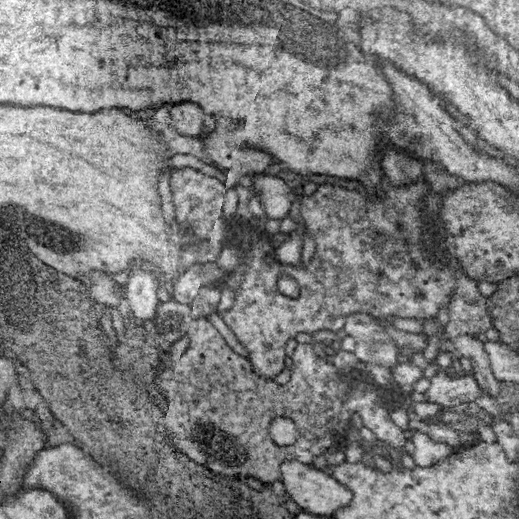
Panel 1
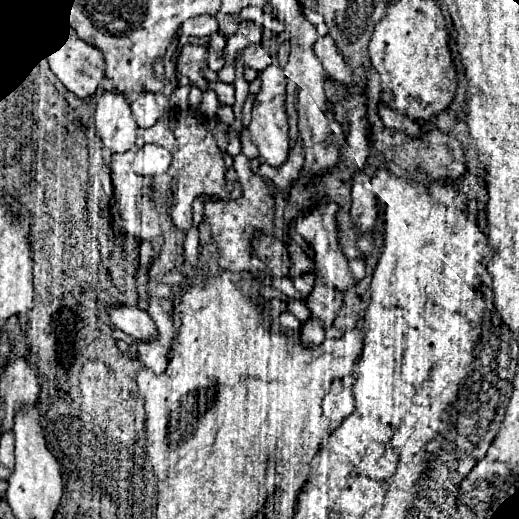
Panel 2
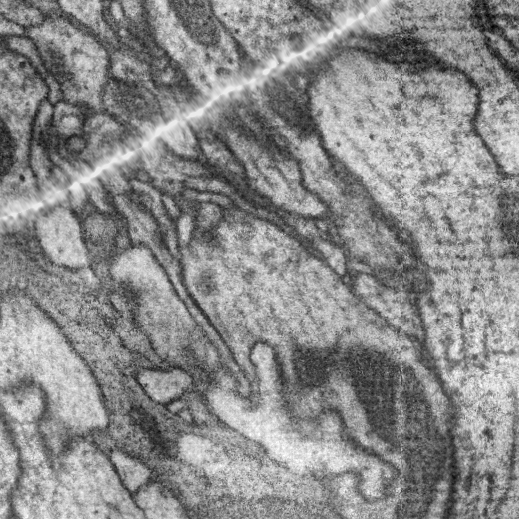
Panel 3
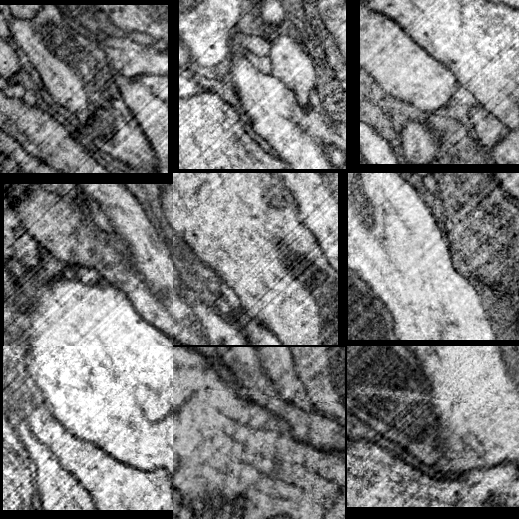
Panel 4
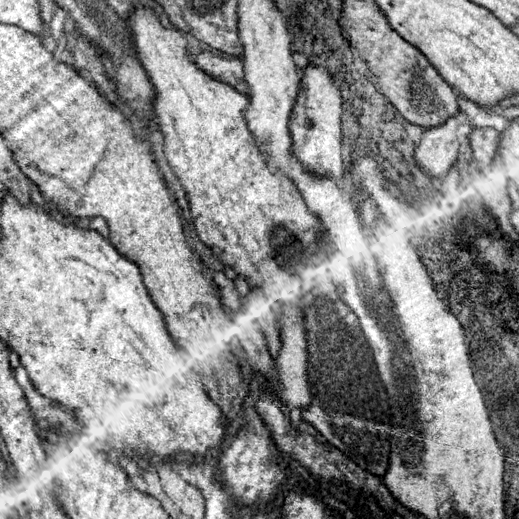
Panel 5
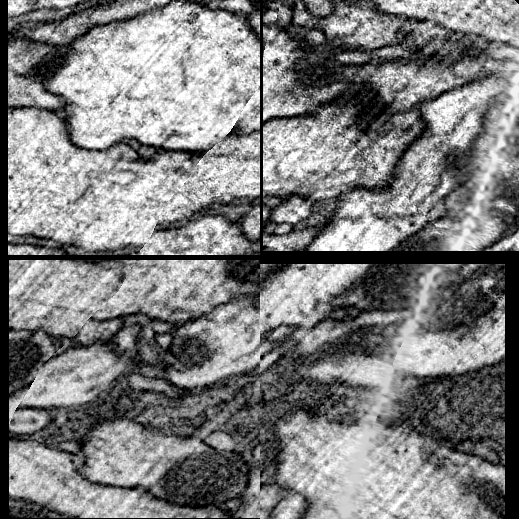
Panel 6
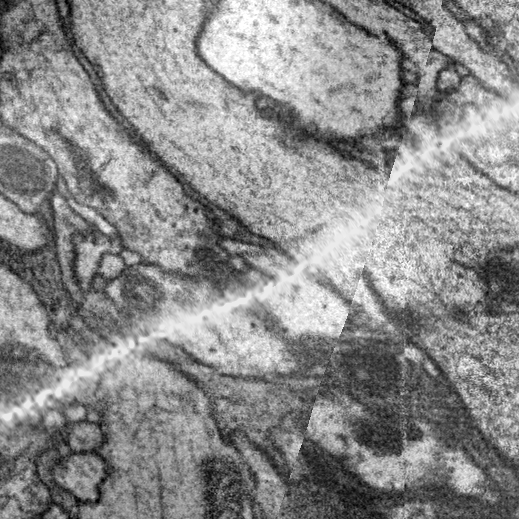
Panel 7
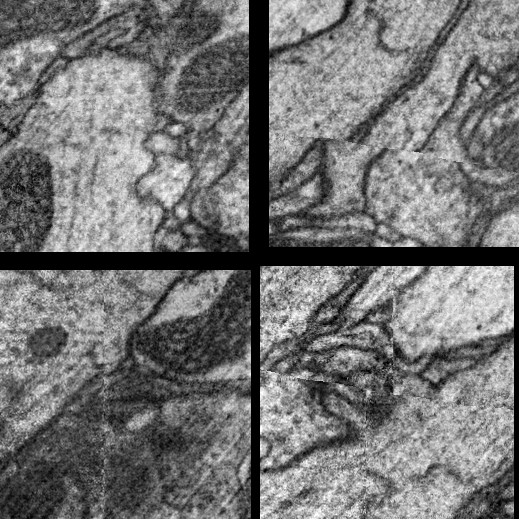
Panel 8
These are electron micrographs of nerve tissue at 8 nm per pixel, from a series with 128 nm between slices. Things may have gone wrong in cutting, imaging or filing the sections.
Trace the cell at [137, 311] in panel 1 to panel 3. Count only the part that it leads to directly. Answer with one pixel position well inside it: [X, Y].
[164, 387]

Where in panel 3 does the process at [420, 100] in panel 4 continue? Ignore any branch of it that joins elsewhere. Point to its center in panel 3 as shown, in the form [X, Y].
[27, 346]

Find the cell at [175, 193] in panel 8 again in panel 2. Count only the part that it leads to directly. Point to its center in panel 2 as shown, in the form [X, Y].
[35, 493]

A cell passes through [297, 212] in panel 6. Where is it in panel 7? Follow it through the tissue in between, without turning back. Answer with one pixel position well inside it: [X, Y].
[272, 262]

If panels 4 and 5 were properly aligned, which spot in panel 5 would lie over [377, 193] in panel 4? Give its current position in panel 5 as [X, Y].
[389, 213]

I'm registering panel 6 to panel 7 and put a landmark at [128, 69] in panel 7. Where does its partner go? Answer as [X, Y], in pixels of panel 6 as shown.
[23, 210]

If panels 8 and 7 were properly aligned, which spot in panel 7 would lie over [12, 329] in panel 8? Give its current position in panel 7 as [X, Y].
[495, 300]

